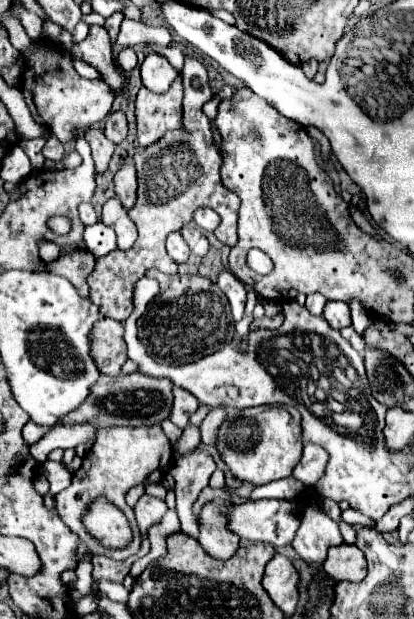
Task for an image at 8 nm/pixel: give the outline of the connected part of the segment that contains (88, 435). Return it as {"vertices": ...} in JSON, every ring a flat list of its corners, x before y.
{"vertices":[[75,425,75,427,53,427,49,429,35,445,33,445,33,455,43,463,47,461,47,455,61,447,61,449,67,449,67,447,77,447,79,443,93,443,95,441,95,435,97,435,97,429,93,425]]}

